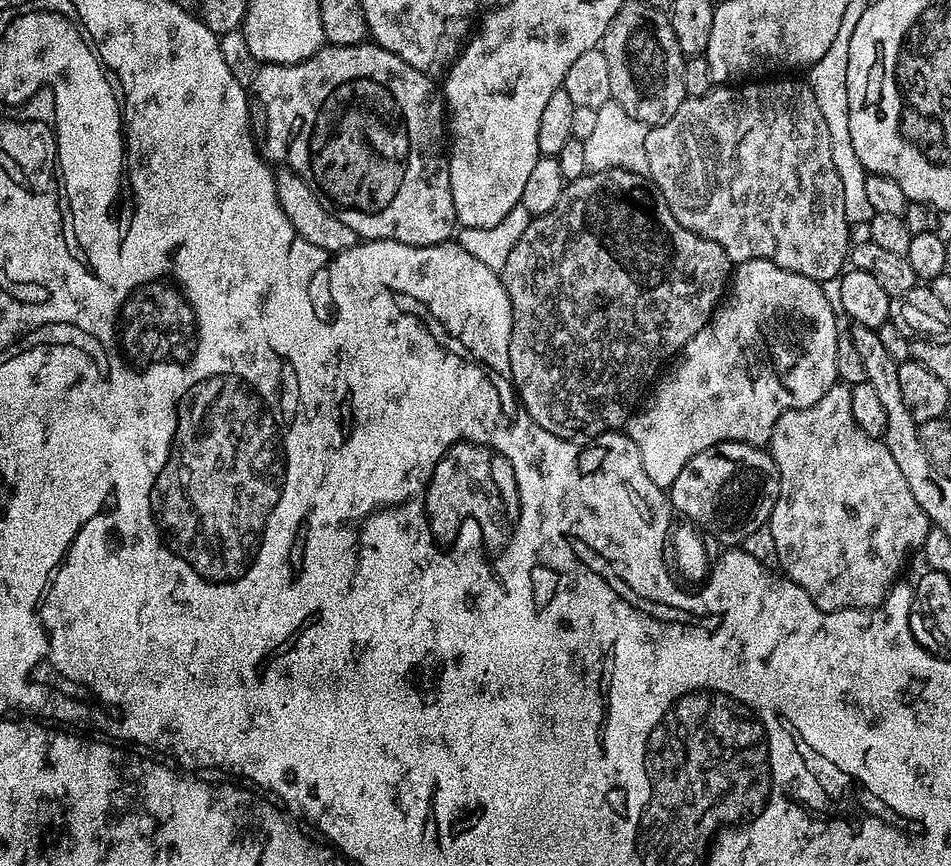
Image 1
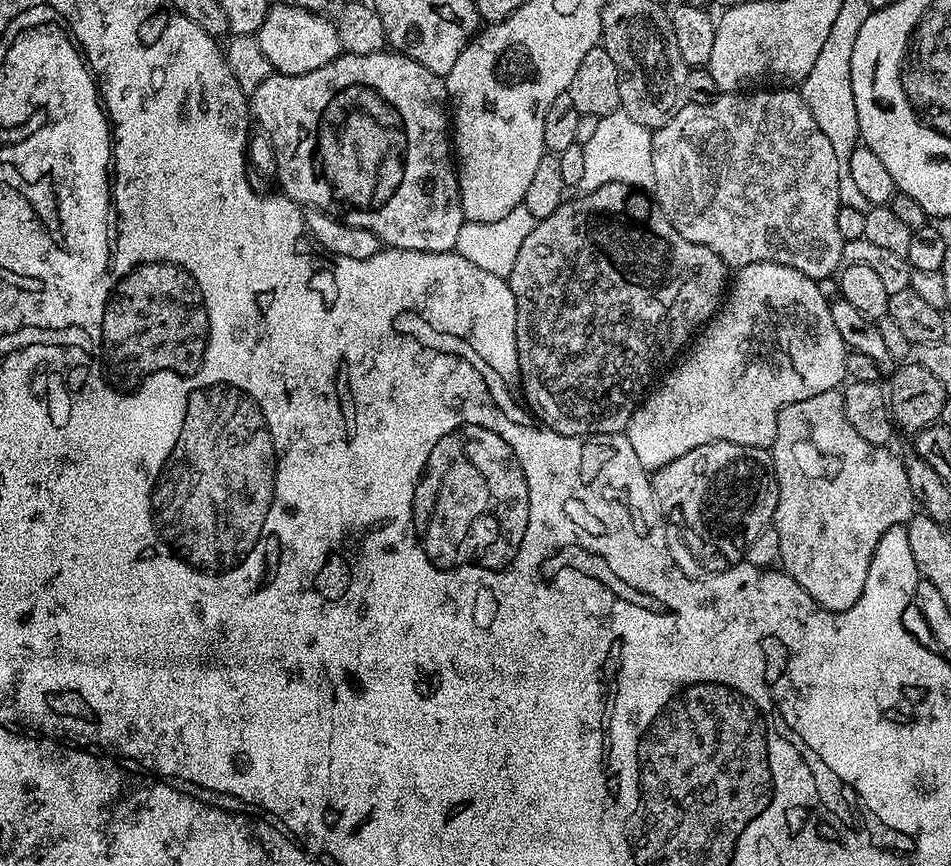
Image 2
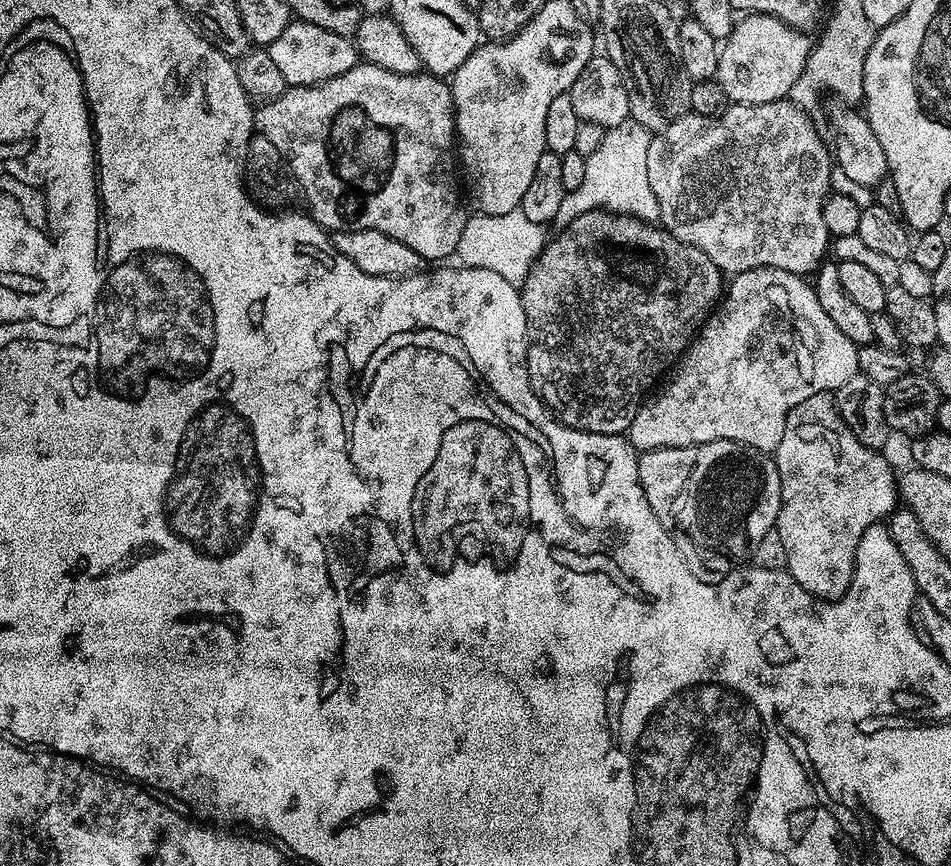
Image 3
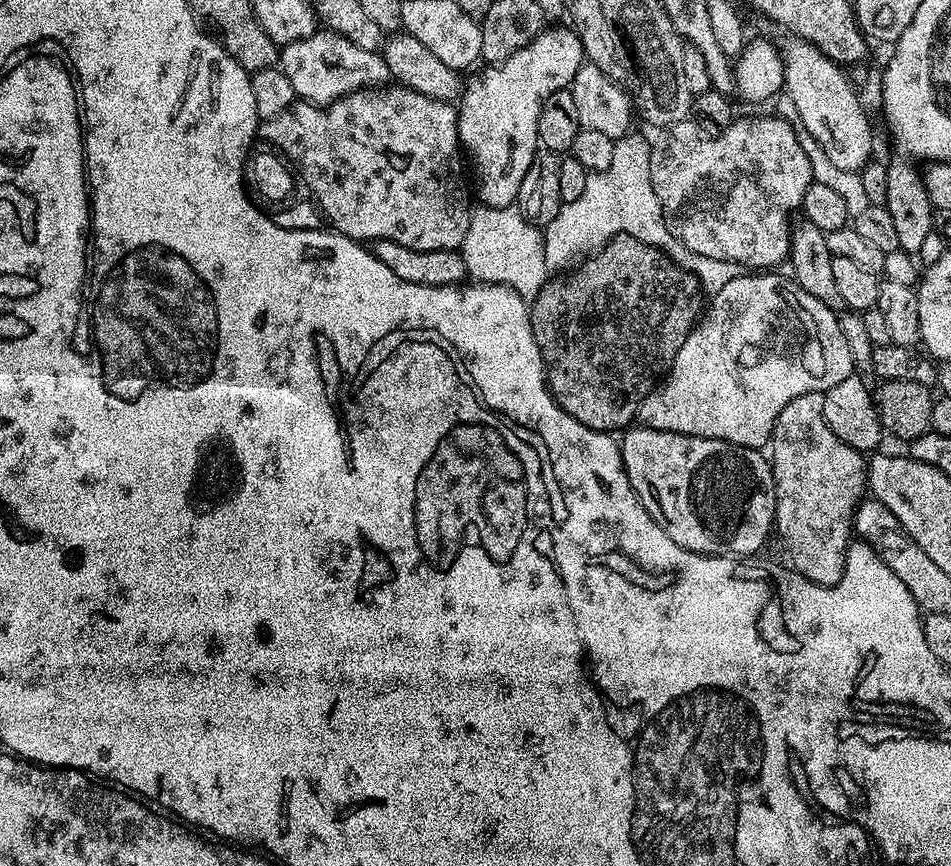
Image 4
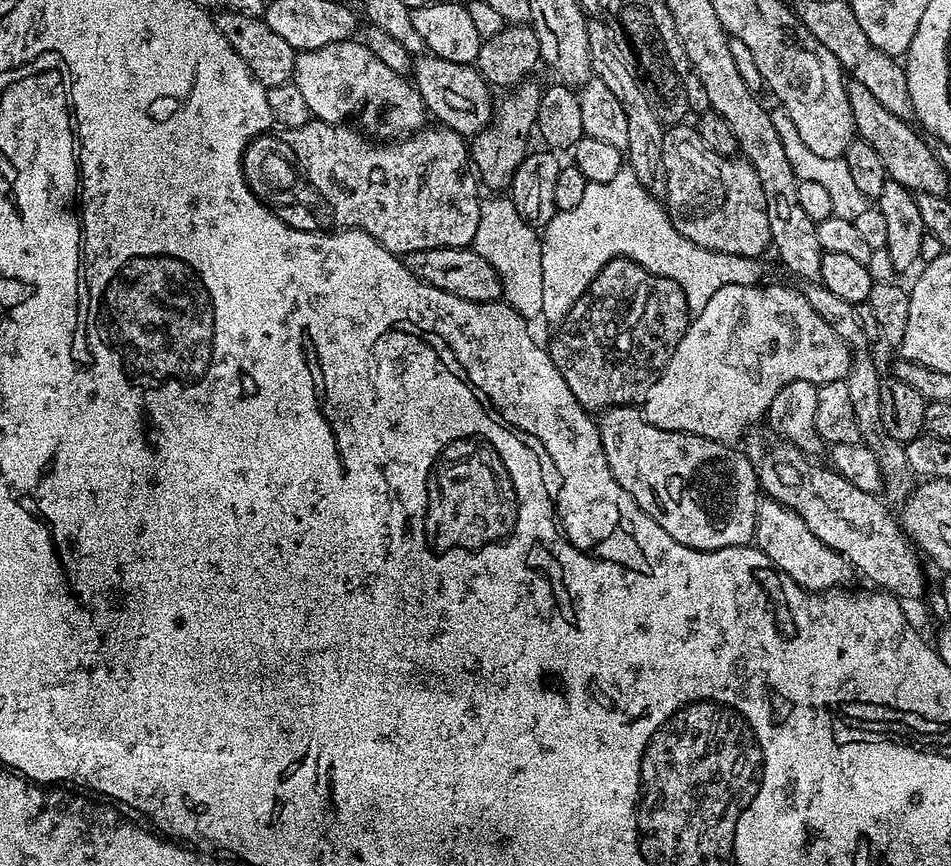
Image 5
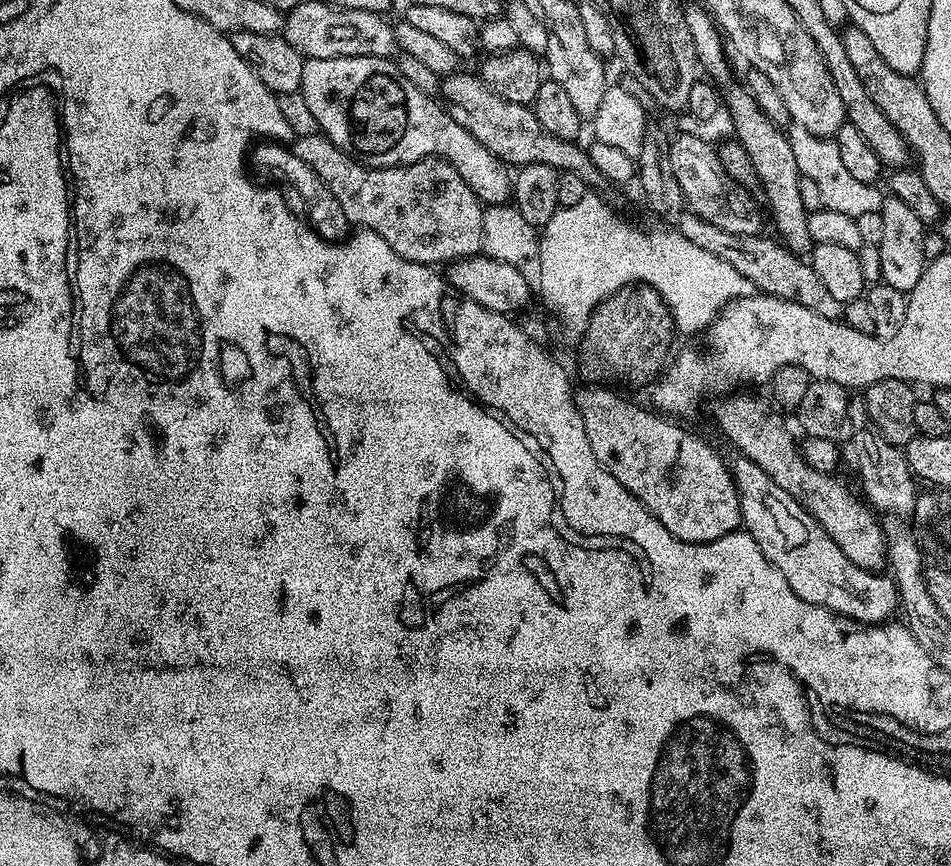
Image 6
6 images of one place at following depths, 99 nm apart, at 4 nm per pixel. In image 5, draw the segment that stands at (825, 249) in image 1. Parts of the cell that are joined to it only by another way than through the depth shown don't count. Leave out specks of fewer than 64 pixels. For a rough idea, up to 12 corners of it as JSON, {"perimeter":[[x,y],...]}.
{"perimeter":[[695,127],[662,142],[672,225],[712,253],[763,257],[770,218],[743,158]]}

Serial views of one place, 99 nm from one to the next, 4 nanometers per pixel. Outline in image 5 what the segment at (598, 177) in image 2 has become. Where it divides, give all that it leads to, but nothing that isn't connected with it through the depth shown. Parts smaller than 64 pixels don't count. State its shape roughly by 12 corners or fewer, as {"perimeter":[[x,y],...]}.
{"perimeter":[[625,166],[542,229],[542,310],[567,321],[619,256],[682,286],[689,313],[761,261],[678,234]]}

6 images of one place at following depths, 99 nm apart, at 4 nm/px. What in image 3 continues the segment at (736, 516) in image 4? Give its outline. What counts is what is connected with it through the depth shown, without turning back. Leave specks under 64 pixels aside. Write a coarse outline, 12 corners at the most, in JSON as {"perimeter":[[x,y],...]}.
{"perimeter":[[733,440],[638,456],[650,510],[740,562],[776,527],[775,459]]}

